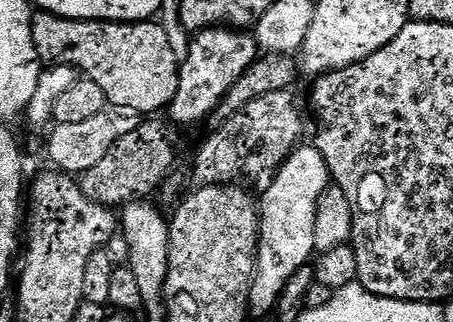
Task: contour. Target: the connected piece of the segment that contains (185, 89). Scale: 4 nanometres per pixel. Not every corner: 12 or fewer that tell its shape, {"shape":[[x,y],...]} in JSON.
{"shape":[[195,32],[170,108],[176,125],[211,116],[258,58],[255,38]]}

